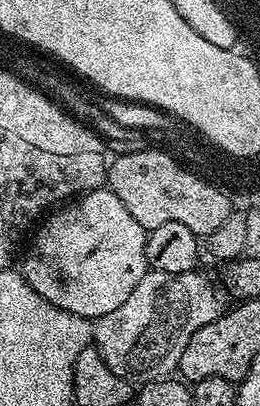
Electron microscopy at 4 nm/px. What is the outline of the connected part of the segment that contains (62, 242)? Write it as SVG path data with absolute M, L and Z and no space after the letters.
M106 186L79 195L73 202L59 207L54 214L38 233L33 233L34 241L32 236L29 241L30 249L29 244L25 249L26 261L20 265L20 271L32 286L32 290L48 298L48 302L52 302L56 307L77 316L85 316L91 322L104 314L112 314L112 310L120 310L121 304L128 299L128 294L136 290L136 282L140 282L140 278L144 278L148 271L147 229L142 228L140 222L132 218L132 214L128 214L124 202L120 202L120 198L116 198L116 194Z

